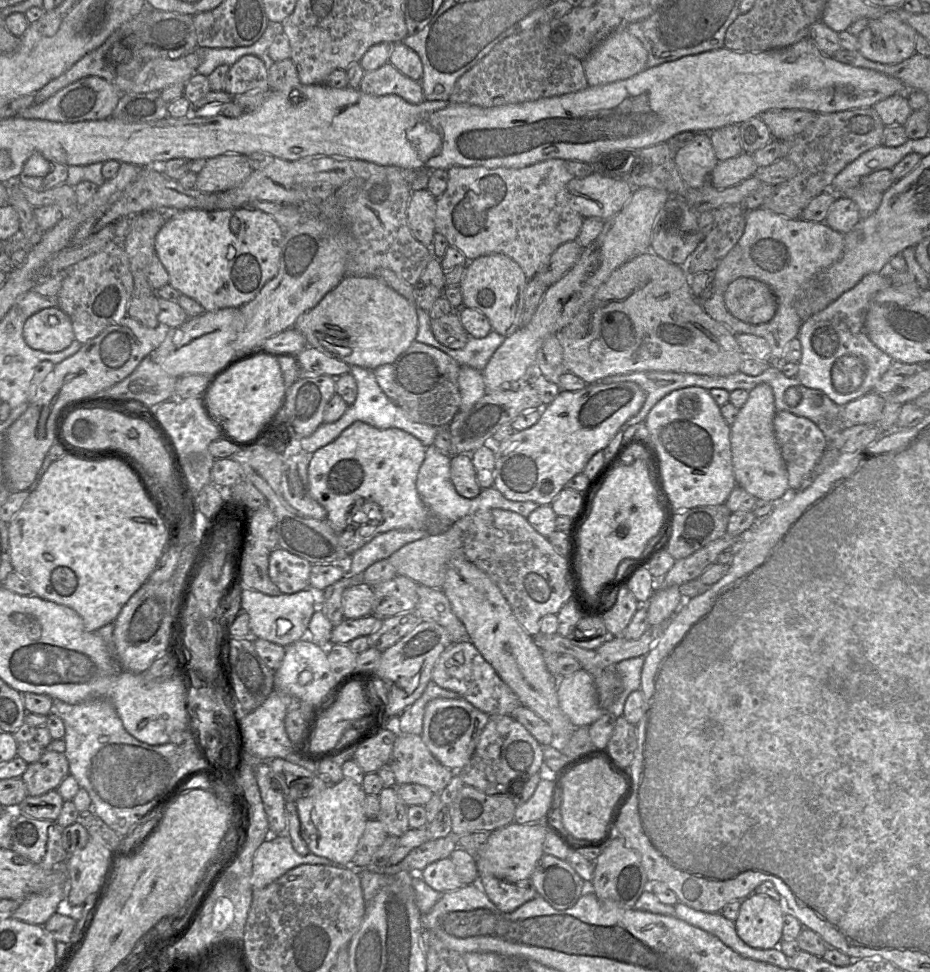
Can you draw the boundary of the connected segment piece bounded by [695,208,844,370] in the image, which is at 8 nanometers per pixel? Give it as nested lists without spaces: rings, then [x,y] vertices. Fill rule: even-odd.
[[[763,208],[746,211],[746,226],[742,237],[716,269],[707,272],[712,273],[712,297],[708,300],[695,298],[711,318],[728,326],[734,334],[751,334],[764,338],[771,348],[769,365],[782,370],[786,347],[791,340],[798,337],[803,324],[795,308],[799,291],[813,275],[838,261],[843,252],[844,235],[825,222],[790,219]],[[741,277],[764,282],[775,293],[777,311],[767,323],[745,323],[727,309],[723,294],[730,283]]]

